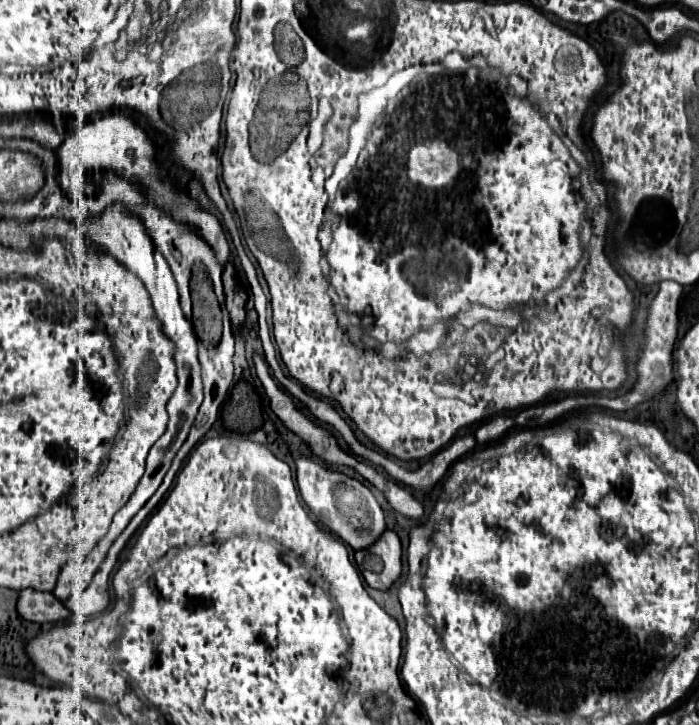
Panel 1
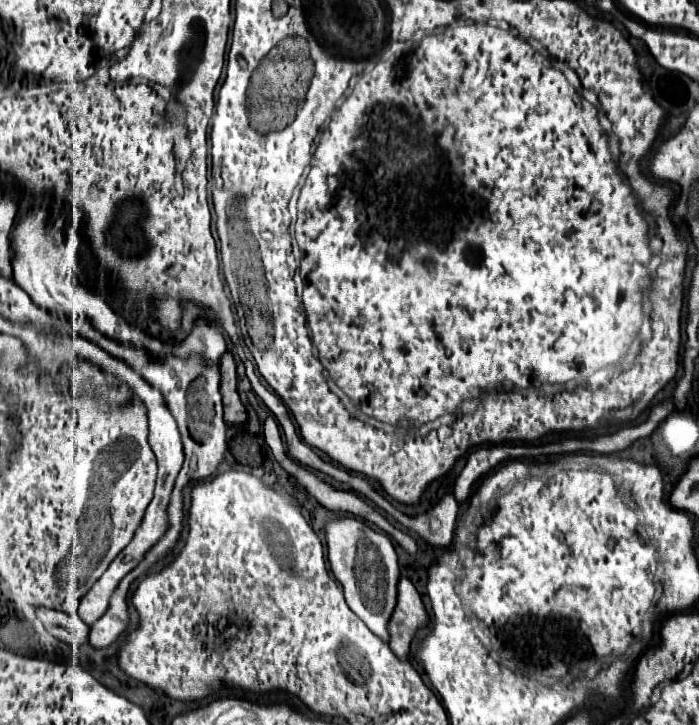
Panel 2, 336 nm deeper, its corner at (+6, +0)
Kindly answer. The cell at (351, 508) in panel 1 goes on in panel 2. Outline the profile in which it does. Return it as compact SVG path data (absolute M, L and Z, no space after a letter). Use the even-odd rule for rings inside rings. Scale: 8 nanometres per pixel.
M344 517L330 521L326 525L326 541L328 541L328 561L334 577L344 587L348 607L368 625L372 633L376 633L382 641L388 643L388 621L396 607L398 581L400 581L398 557L390 537L370 529L360 519Z

